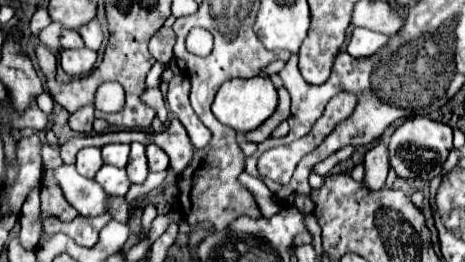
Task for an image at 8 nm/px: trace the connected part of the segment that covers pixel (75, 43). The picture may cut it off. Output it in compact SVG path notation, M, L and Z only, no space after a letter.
M63 30L61 34L61 46L63 48L83 48L83 38L75 30Z

